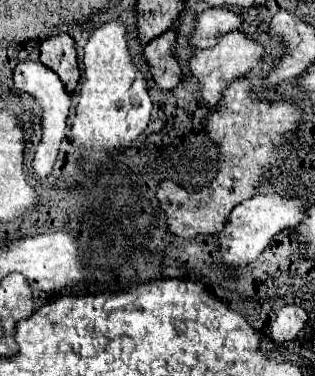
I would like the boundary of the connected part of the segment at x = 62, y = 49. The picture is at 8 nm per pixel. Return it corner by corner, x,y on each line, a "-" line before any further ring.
56,34
48,38
40,46
40,62
58,74
68,94
74,92
80,78
80,70
76,62
74,40
68,34

